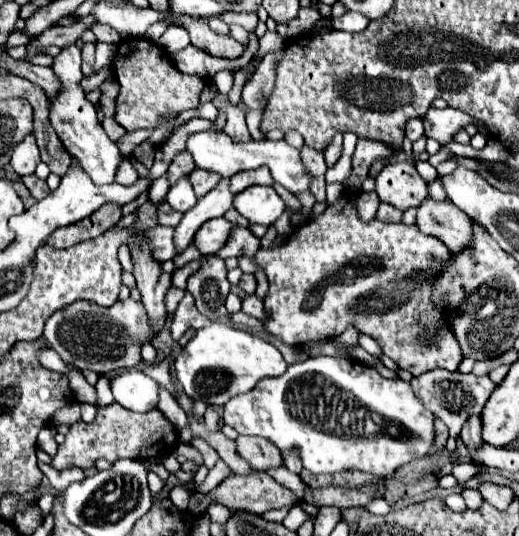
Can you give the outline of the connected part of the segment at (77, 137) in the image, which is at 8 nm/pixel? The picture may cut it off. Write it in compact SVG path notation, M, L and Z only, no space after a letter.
M77 45L63 47L61 53L53 59L51 69L57 75L57 79L61 81L61 89L59 89L57 97L54 100L49 100L51 127L55 129L57 137L65 145L65 149L71 155L75 155L75 159L83 165L83 169L89 173L89 177L93 179L95 185L113 183L117 167L119 167L123 155L121 155L119 147L113 141L109 141L109 137L105 135L103 127L97 121L95 105L86 99L85 91L81 89L81 79L83 79L83 73L81 73L81 49Z

